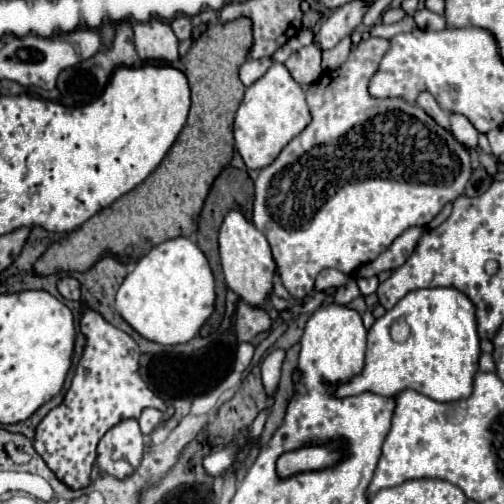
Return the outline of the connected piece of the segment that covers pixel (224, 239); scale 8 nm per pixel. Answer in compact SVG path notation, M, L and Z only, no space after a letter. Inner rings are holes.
M230 210L218 230L218 244L220 263L228 288L242 296L246 302L252 302L252 306L264 306L266 296L272 292L272 278L276 268L266 236L254 226L254 222L246 220L242 212Z

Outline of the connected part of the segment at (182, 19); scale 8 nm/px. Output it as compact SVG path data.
M176 16L176 18L170 22L170 28L174 30L174 34L176 34L176 38L178 38L180 42L192 36L192 24L190 24L190 18L188 18L188 16Z

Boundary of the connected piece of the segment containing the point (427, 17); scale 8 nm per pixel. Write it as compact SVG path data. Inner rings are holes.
M426 8L414 12L414 22L422 30L444 30L446 28L446 20L440 14L434 14Z

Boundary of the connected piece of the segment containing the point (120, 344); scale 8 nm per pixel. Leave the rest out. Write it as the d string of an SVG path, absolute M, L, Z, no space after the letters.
M84 310L80 330L86 336L86 348L64 402L50 410L36 428L36 452L48 468L68 486L84 488L90 484L90 470L96 462L96 442L120 420L138 418L148 406L166 410L160 400L138 374L138 344L120 328L108 324L98 312Z

